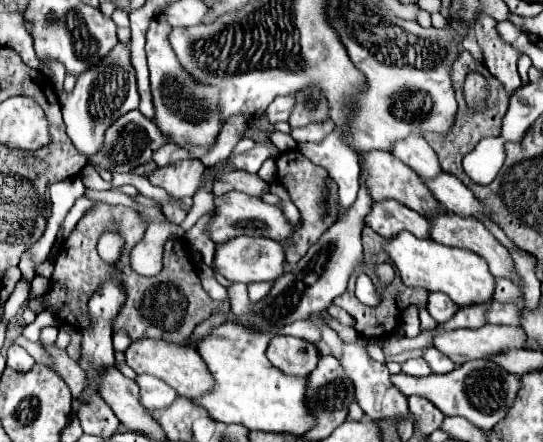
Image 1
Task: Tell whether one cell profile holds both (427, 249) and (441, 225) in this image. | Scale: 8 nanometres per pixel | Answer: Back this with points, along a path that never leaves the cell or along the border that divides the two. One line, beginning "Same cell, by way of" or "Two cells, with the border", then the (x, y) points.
Two cells, with the border (430, 239), (438, 242), (438, 244), (475, 252), (486, 260), (490, 272), (495, 276), (495, 279)

